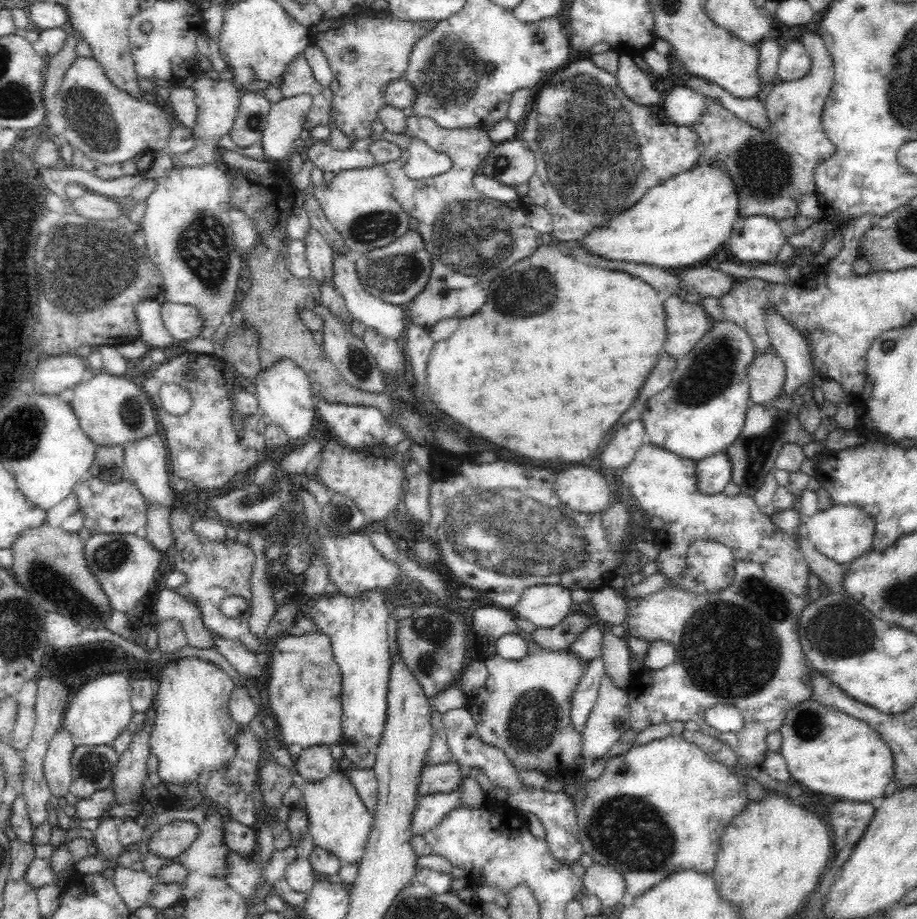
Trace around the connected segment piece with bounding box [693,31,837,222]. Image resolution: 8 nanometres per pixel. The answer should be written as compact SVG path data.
M817 31L804 32L798 39L810 55L812 69L799 80L776 81L761 93L760 98L764 103L766 113L768 113L769 125L765 129L752 127L750 123L739 120L735 114L718 101L707 98L700 121L693 125L693 129L704 146L703 158L705 163L717 166L731 178L733 189L737 194L738 205L740 205L738 206L739 219L766 216L779 222L783 219L799 216L798 200L800 200L800 196L812 194L816 190L814 186L816 164L834 156L837 150L837 147L826 137L824 127L822 127L822 114L834 79L832 57L826 48L824 39Z

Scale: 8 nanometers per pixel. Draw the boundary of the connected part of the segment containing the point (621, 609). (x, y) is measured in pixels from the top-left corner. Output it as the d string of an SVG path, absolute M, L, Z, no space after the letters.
M603 587L590 592L592 608L600 621L625 626L628 618L626 597L614 587Z

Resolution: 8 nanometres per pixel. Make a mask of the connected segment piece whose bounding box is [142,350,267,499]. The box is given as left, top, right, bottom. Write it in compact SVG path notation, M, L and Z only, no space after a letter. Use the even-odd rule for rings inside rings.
M184 350L171 360L165 360L158 366L156 376L150 376L142 389L150 395L160 424L164 427L172 472L182 478L183 483L192 483L200 489L205 489L212 499L218 490L218 496L224 487L239 486L239 476L249 471L254 464L264 460L265 427L260 413L248 415L241 422L241 432L236 432L232 425L233 396L240 390L233 365L224 363L224 359L208 354L194 354ZM186 370L193 370L191 379L184 377ZM163 384L178 384L188 389L191 394L191 407L186 414L174 416L168 414L162 407L160 388Z

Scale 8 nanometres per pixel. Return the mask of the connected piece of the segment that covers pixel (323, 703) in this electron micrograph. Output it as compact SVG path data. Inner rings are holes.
M322 633L280 636L265 660L271 668L268 699L285 746L333 745L342 738L342 673L332 653L331 639Z

